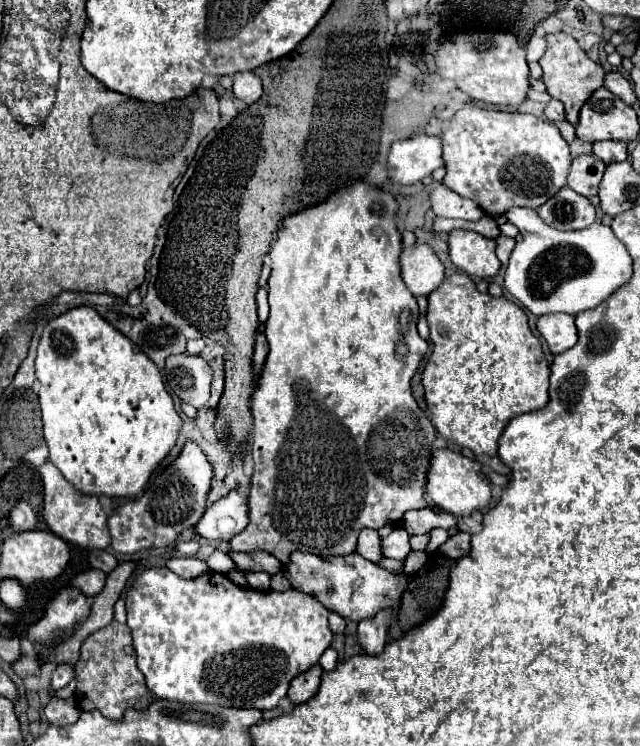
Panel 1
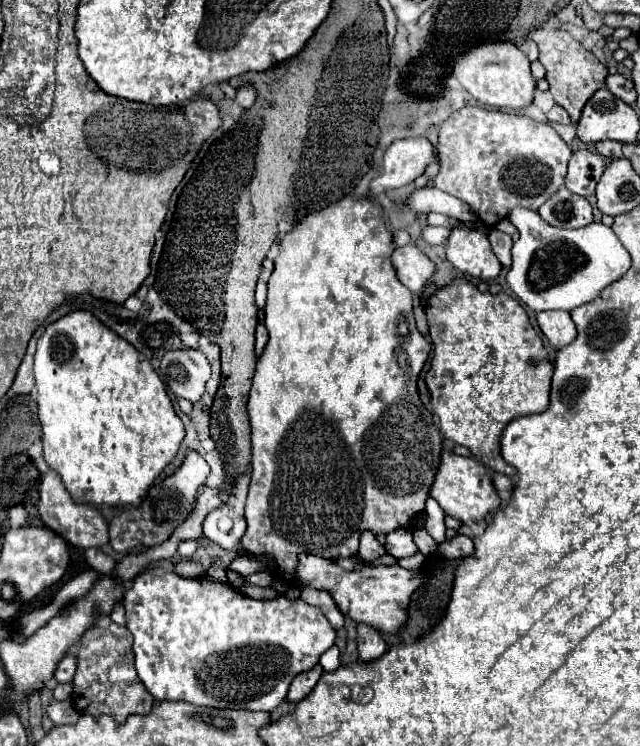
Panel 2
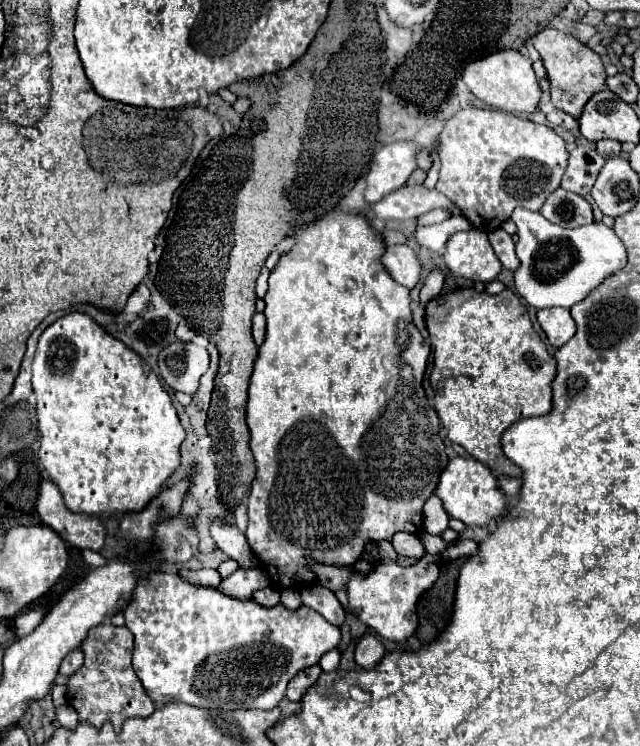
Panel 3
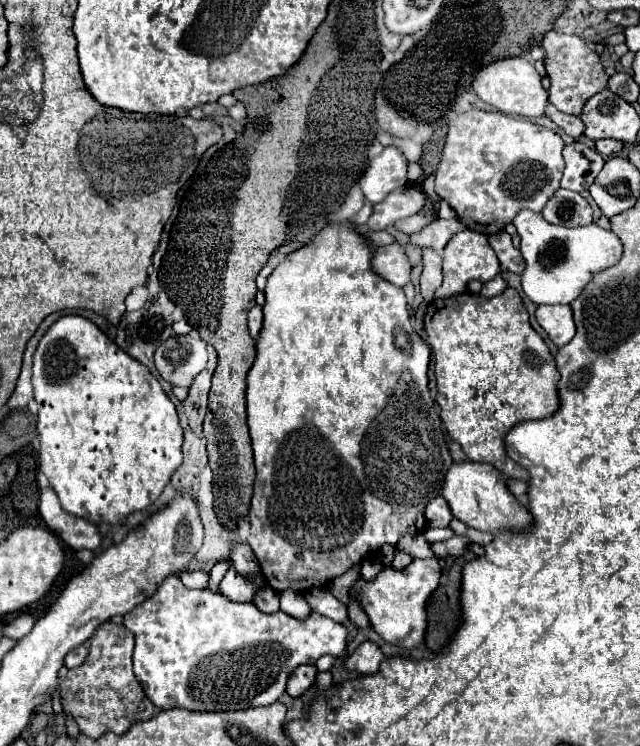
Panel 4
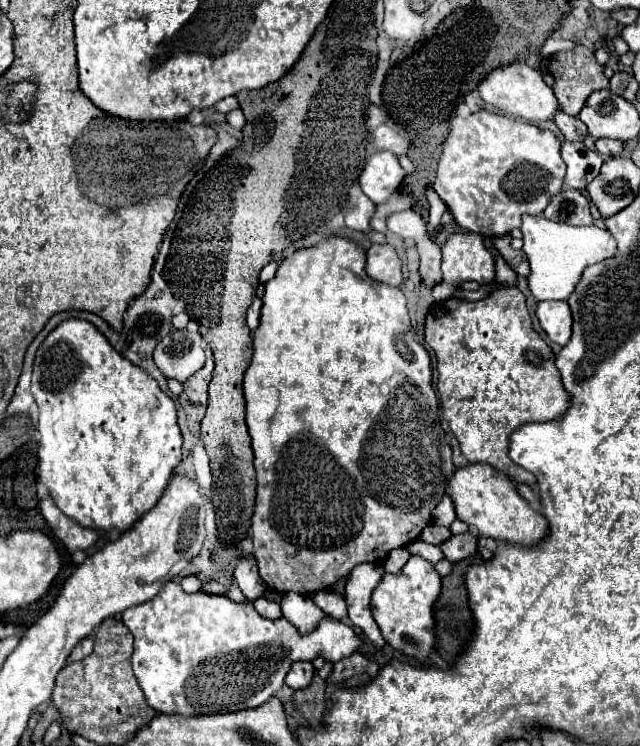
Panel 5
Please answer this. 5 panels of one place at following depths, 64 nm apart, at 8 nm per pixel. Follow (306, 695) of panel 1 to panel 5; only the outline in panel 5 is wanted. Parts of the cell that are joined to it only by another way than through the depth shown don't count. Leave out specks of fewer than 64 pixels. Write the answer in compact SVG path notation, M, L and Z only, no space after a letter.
M296 662L296 664L292 664L292 668L290 668L288 676L286 676L286 684L292 690L302 690L312 682L314 672L316 670L314 670L312 662Z

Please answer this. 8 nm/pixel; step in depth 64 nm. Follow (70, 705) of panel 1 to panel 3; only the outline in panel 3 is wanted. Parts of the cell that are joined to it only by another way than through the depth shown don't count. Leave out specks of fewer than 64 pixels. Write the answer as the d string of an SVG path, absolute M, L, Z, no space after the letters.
M68 704L56 708L56 722L60 722L60 726L64 726L64 728L76 728L76 724L78 724L76 710Z

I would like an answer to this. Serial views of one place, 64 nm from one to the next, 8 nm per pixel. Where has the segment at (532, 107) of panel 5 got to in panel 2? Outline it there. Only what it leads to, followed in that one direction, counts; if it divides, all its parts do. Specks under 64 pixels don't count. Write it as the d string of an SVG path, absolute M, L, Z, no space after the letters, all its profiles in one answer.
M482 42L472 46L470 50L462 52L460 56L456 56L452 60L452 72L450 72L478 102L486 104L486 106L494 106L494 108L524 108L532 102L532 94L536 88L536 80L530 74L530 62L526 58L526 54L514 46L512 42Z

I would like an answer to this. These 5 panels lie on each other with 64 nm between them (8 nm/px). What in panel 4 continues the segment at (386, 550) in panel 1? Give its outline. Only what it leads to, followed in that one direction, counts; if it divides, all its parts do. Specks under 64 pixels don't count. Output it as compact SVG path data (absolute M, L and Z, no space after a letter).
M420 534L420 536L400 536L398 540L400 544L396 544L396 550L400 552L406 552L410 554L412 558L428 558L428 556L434 556L434 552L430 550L430 544L426 542L426 538Z

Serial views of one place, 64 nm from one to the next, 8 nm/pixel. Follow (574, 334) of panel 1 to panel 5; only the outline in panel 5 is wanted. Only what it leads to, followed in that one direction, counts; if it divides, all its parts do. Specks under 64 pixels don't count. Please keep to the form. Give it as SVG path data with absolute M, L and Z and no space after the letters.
M540 302L536 308L540 326L548 338L564 346L572 336L572 314L568 302Z

